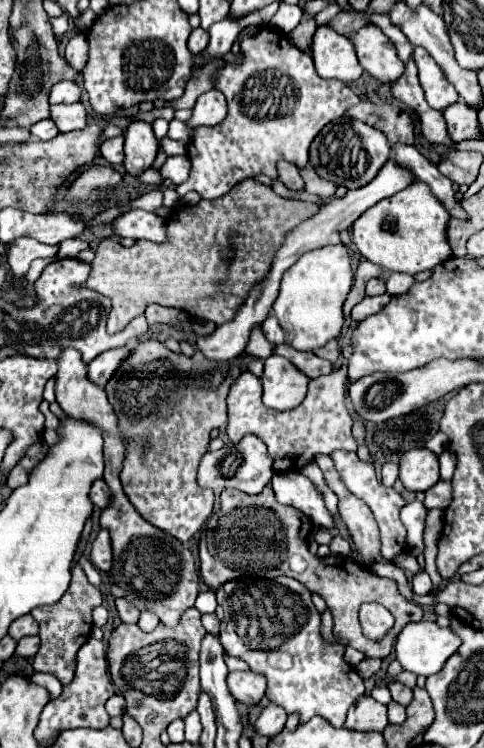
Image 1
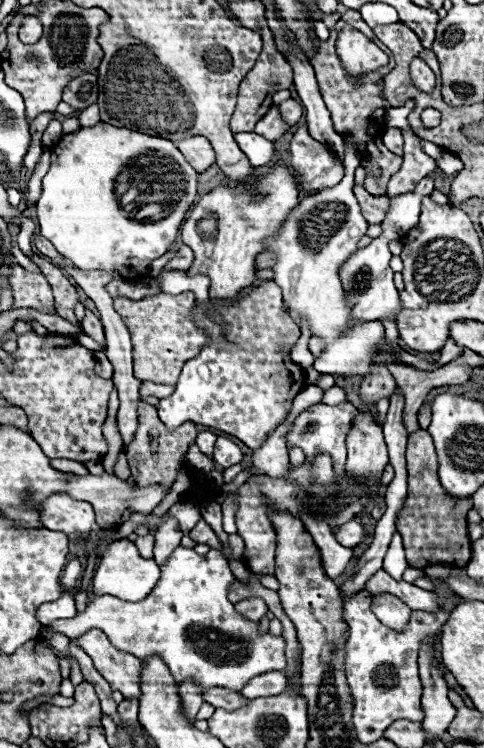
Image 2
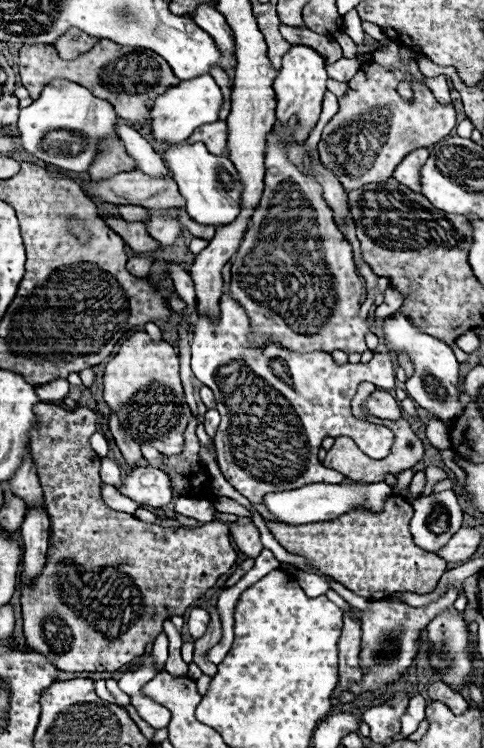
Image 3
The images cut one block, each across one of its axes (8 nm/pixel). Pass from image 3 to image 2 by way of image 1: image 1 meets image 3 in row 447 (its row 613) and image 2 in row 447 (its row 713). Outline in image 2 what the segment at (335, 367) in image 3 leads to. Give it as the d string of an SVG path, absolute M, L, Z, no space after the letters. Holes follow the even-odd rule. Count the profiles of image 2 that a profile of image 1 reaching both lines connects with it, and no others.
M344 402L340 406L314 404L296 416L286 434L286 446L300 448L306 454L308 462L314 462L318 454L330 454L334 464L334 476L340 478L344 476L344 464L346 464L346 436L352 430L352 422L356 416L358 410L350 402Z

